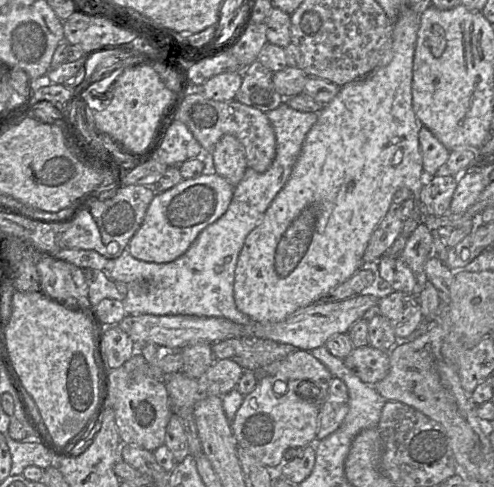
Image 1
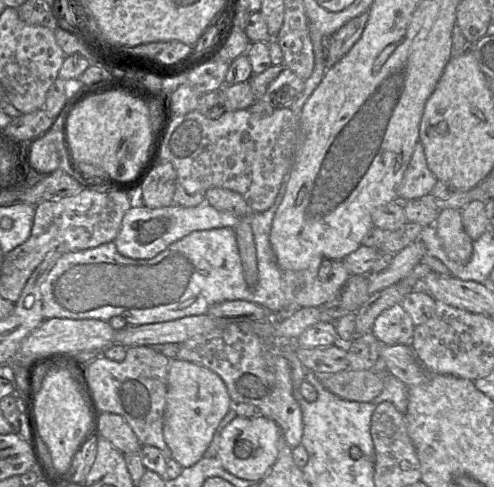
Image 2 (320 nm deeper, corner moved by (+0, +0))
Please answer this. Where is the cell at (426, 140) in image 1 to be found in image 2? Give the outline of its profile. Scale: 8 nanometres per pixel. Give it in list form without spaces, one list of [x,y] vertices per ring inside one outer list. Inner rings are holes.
[[[418,141],[403,179],[397,187],[397,198],[399,201],[407,201],[427,196],[437,181],[428,167],[423,145]]]

